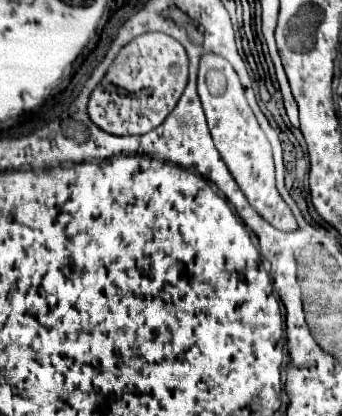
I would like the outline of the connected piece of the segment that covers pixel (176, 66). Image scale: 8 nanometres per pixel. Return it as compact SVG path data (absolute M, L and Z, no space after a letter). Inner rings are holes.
M144 33L126 43L116 55L100 81L104 85L98 83L88 99L88 117L94 125L110 135L144 135L162 124L176 107L186 81L188 57L184 47L164 33ZM106 83L112 87L108 87ZM142 89L146 93L140 93Z

